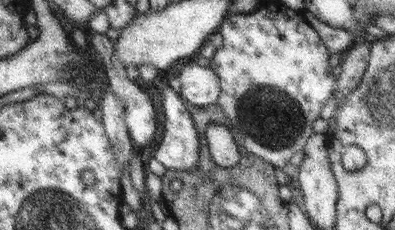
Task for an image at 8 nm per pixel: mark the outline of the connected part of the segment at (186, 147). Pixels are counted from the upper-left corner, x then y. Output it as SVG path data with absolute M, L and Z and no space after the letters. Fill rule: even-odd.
M165 86L162 102L165 131L154 157L167 170L189 172L198 164L201 137L180 93Z

